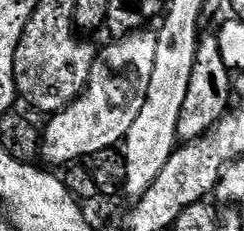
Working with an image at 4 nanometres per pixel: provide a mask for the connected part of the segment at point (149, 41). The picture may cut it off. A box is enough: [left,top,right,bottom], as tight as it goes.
[40,31,157,167]

